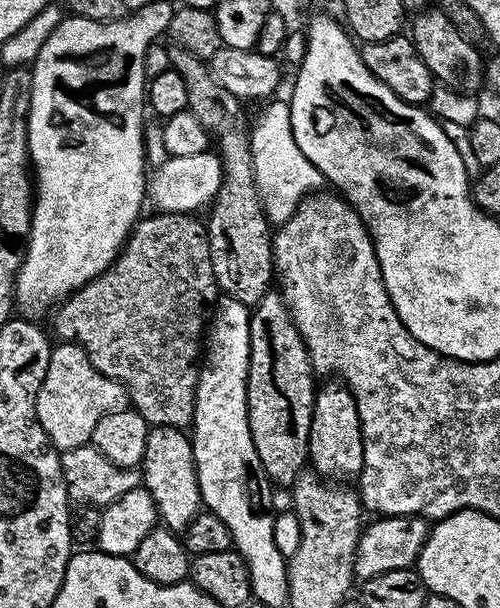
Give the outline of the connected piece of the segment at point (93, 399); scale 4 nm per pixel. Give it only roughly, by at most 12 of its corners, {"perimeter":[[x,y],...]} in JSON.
{"perimeter":[[77,344],[53,347],[36,421],[57,450],[89,443],[124,387]]}

